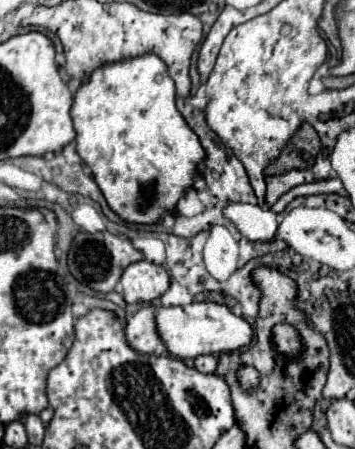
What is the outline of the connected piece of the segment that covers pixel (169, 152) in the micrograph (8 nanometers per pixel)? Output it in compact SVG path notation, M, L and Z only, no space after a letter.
M142 54L122 62L104 62L76 90L72 118L76 130L76 152L92 170L96 184L108 200L108 206L126 222L154 224L164 214L174 212L176 202L188 186L192 174L200 168L204 150L198 136L188 128L174 104L174 82L168 76L166 64L156 54Z

